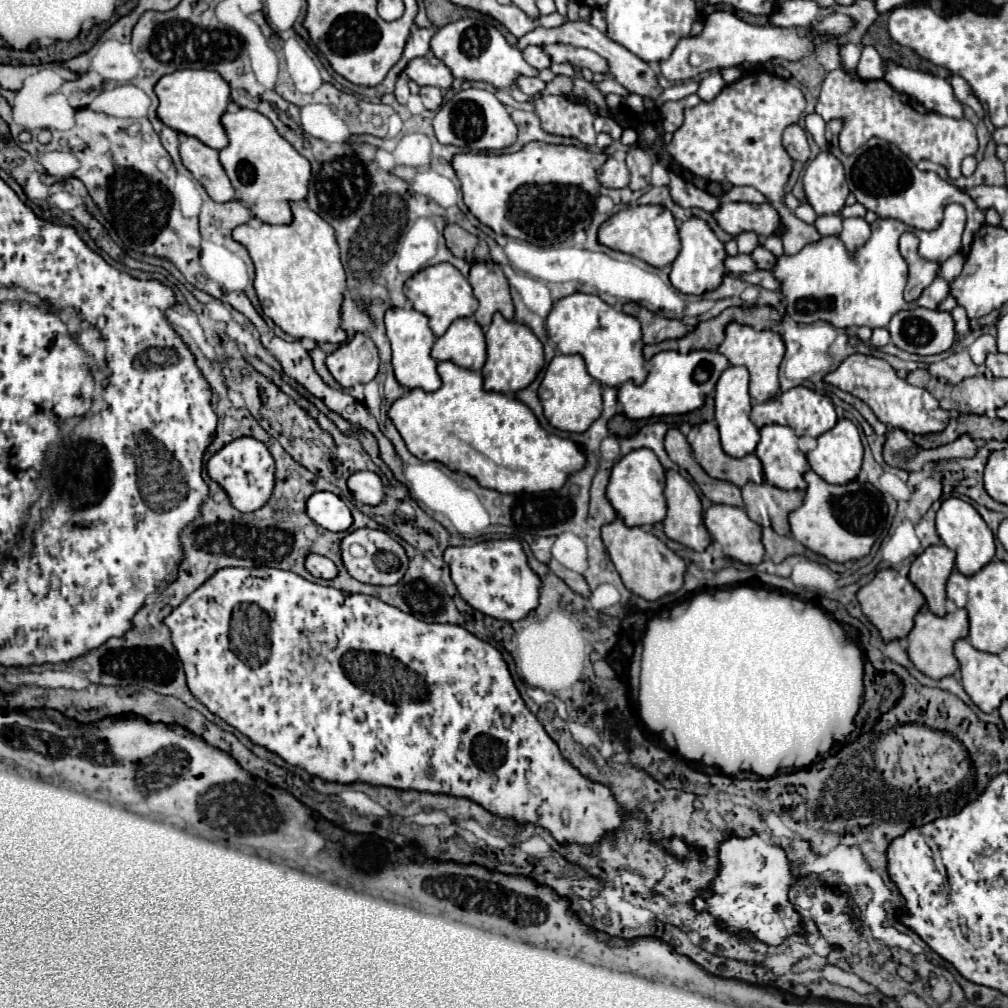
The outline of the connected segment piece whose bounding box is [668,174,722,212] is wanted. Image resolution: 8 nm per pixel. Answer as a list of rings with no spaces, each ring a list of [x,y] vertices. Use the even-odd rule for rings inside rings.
[[[670,174],[668,188],[670,188],[672,200],[676,204],[680,204],[682,208],[702,208],[702,210],[708,210],[708,212],[716,212],[722,204],[720,198],[708,194],[706,190],[696,188],[694,184],[686,182],[684,178],[680,178],[676,174]]]

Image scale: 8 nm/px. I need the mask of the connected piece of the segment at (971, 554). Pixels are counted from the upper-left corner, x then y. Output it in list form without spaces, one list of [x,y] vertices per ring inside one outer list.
[[[946,498],[936,512],[936,530],[942,542],[956,552],[956,570],[964,576],[976,574],[994,558],[994,534],[978,514],[978,510],[962,498]]]

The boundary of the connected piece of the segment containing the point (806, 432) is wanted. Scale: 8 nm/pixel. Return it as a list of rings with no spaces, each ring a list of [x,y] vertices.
[[[796,386],[796,388],[790,388],[786,392],[782,392],[780,396],[768,400],[768,402],[762,402],[762,404],[754,404],[752,406],[752,412],[750,412],[750,420],[762,428],[766,424],[782,424],[782,426],[788,426],[792,428],[798,436],[812,436],[812,438],[818,438],[820,434],[832,430],[838,422],[836,418],[836,412],[834,412],[834,404],[828,396],[824,394],[818,394],[806,386]]]

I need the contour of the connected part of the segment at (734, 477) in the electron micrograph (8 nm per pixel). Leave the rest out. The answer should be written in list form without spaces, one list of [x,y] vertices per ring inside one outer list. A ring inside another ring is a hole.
[[[702,422],[692,426],[688,434],[688,444],[694,460],[718,480],[728,480],[736,486],[744,486],[746,482],[762,484],[762,464],[756,454],[748,454],[742,458],[728,456],[720,446],[718,428],[714,422]]]

